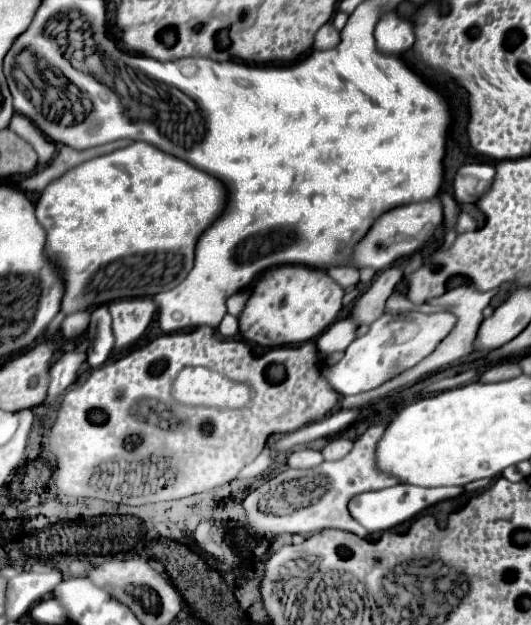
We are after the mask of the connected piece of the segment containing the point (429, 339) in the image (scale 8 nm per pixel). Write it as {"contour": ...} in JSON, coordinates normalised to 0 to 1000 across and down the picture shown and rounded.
{"contour":[[[849,501],[831,504],[721,504],[710,510],[695,530],[680,539],[672,539],[657,558],[650,562],[650,571],[620,587],[608,587],[608,600],[627,616],[635,629],[650,632],[672,632],[699,622],[718,619],[721,613],[744,606],[748,600],[778,590],[785,581],[793,581],[800,571],[808,571],[823,552],[849,533],[857,523],[861,507]]]}

